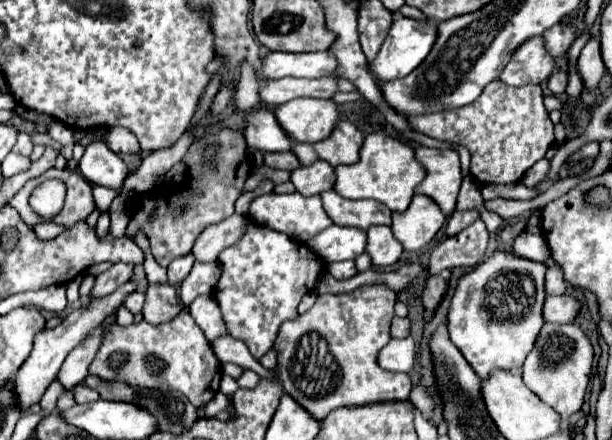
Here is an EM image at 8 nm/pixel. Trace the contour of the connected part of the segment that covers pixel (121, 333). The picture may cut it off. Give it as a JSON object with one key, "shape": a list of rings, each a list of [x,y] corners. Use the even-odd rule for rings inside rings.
{"shape":[[[182,310],[170,322],[158,326],[140,322],[128,328],[114,328],[114,332],[110,332],[110,336],[102,342],[96,362],[90,364],[90,374],[100,376],[102,380],[124,382],[150,390],[178,390],[194,406],[206,404],[206,400],[218,392],[222,378],[220,362],[214,356],[210,342],[186,310]]]}

